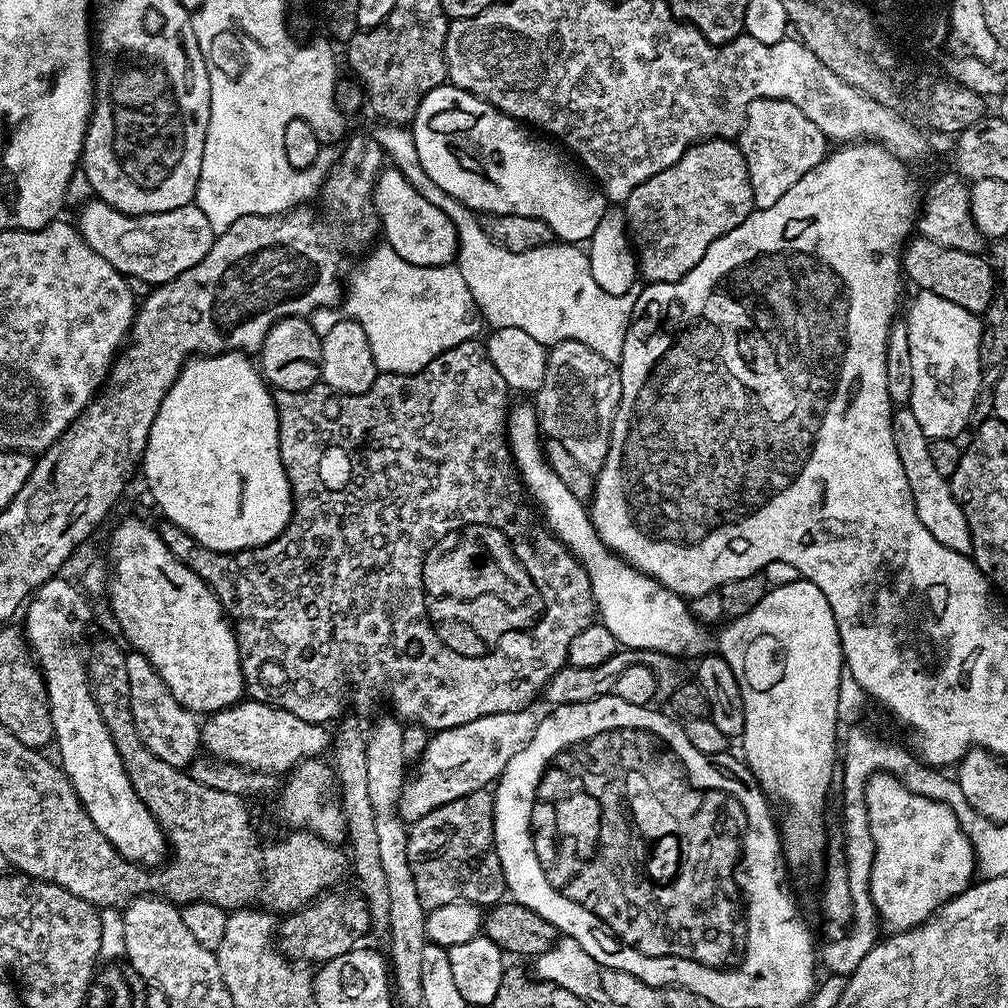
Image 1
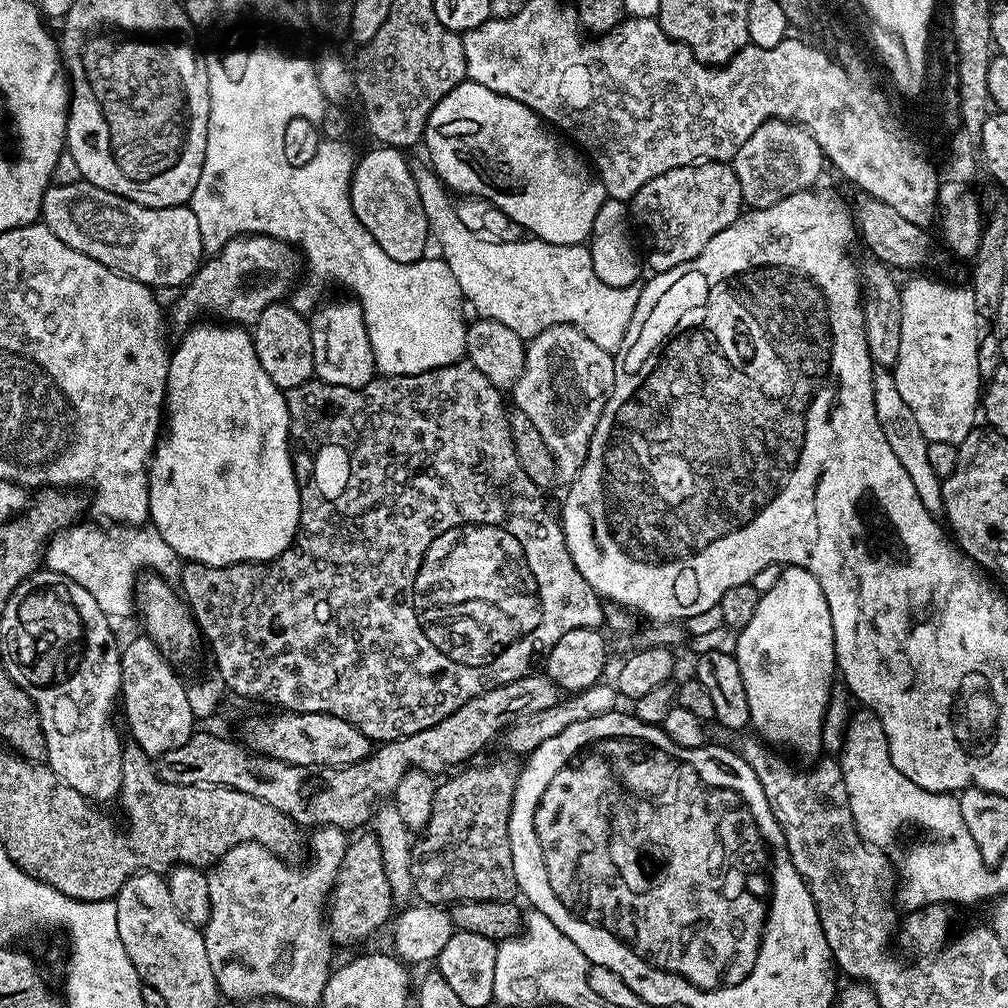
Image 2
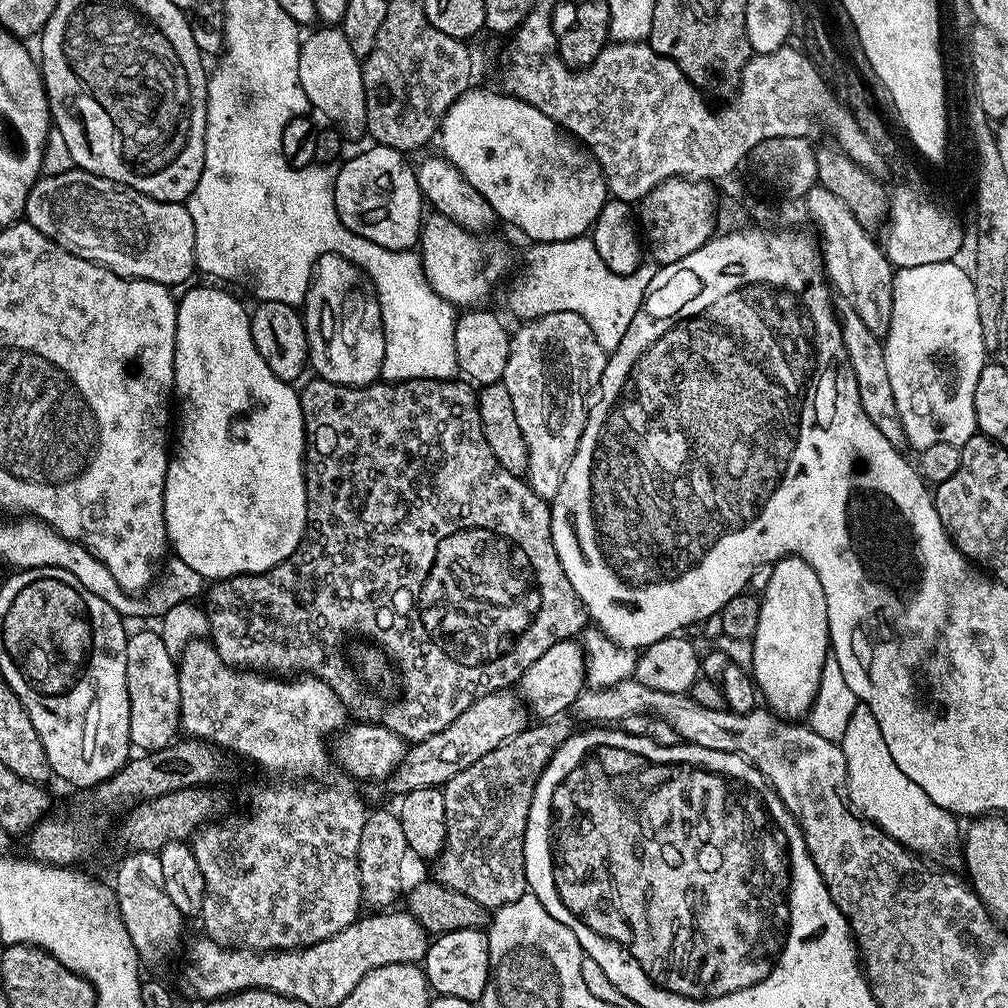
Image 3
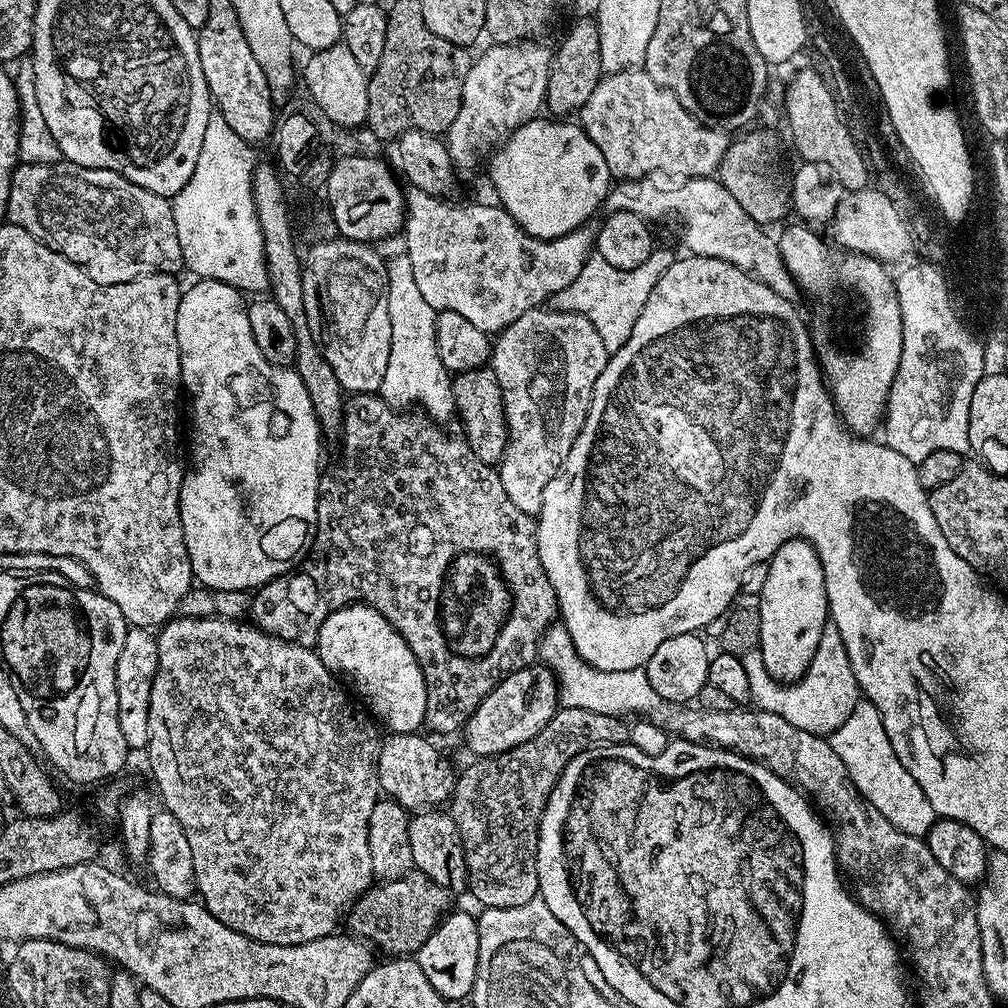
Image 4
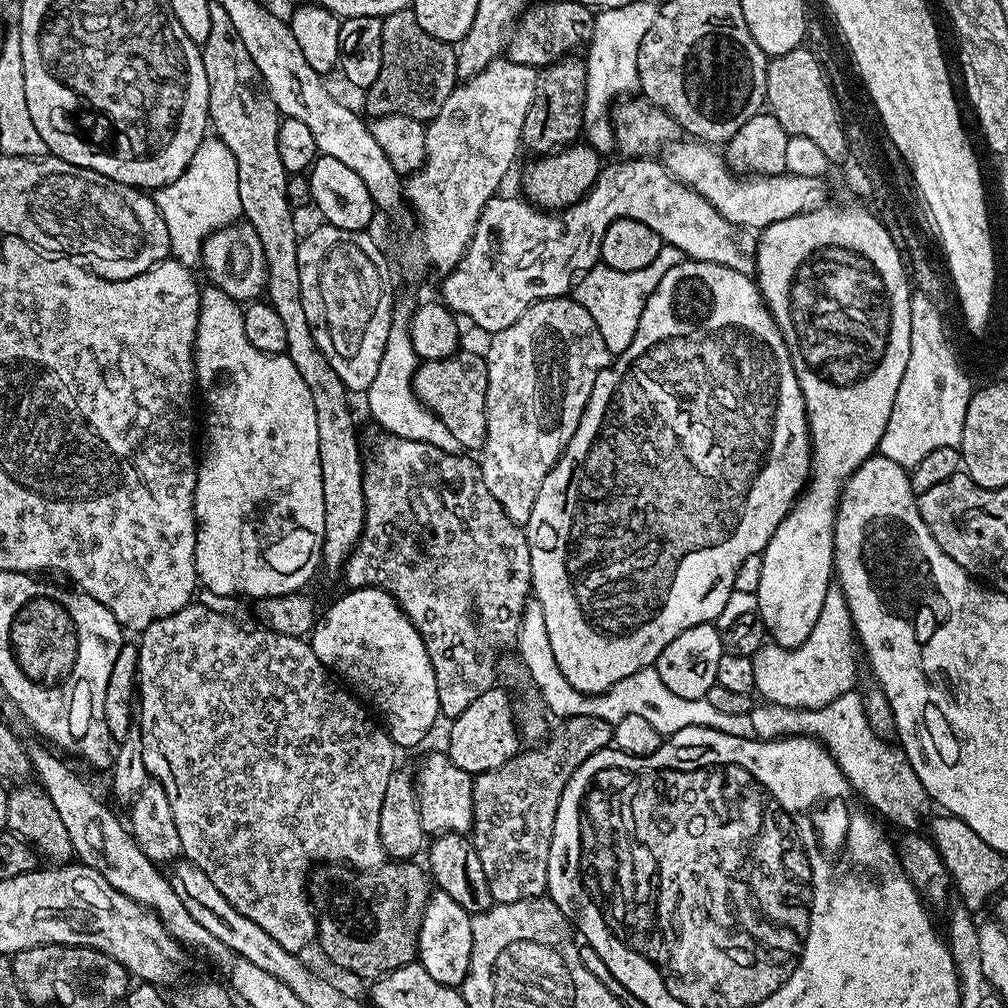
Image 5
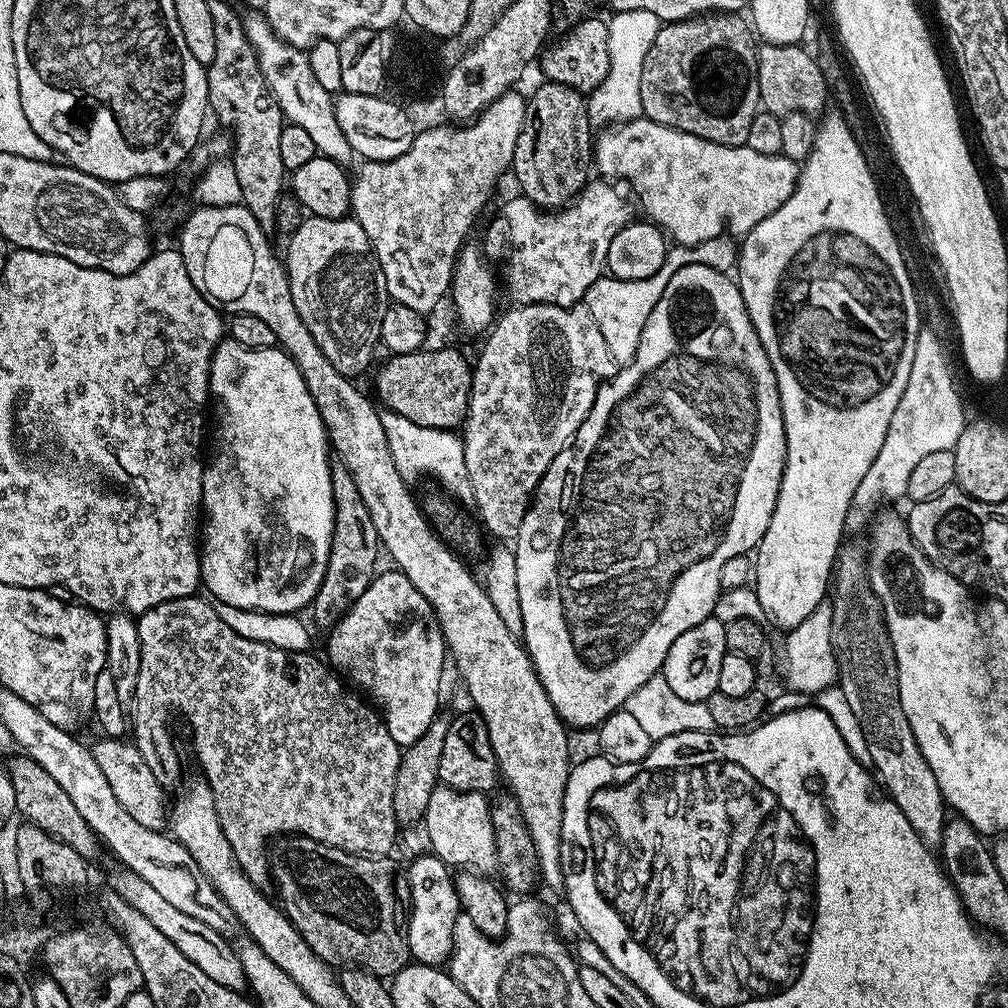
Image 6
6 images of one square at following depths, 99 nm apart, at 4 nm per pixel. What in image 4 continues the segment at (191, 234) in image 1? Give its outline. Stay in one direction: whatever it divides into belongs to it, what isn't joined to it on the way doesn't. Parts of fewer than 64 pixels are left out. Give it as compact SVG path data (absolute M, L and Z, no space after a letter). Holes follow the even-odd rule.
M67 162L54 165L17 163L10 182L6 220L22 226L22 230L34 234L34 238L70 262L79 264L99 284L125 284L140 276L153 276L159 272L176 274L184 268L171 199L122 178L122 174L114 170L87 168Z

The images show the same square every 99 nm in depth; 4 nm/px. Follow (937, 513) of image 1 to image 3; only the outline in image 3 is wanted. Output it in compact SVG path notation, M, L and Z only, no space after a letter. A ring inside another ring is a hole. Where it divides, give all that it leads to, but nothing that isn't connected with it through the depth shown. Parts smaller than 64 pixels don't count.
M831 286L830 294L842 330L843 344L846 346L848 360L854 370L855 381L858 382L859 401L862 402L863 412L870 418L870 422L878 426L878 430L885 435L887 441L890 441L895 448L905 449L908 444L905 438L905 428L902 426L894 403L894 392L891 389L890 376L886 369L883 343L879 337L876 337L863 325L862 318L855 313L856 308L853 308L852 301L848 300L840 287Z

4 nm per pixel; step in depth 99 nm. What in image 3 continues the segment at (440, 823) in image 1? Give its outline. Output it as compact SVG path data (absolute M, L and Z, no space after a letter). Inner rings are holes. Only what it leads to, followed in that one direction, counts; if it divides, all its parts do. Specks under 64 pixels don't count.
M557 718L525 728L502 746L495 747L490 753L478 758L477 762L442 786L447 816L447 840L434 862L433 879L448 889L465 894L489 910L509 905L527 895L524 858L526 819L529 817L530 802L533 801L534 786L537 785L542 770L549 764L558 746L568 740L574 731L574 726L567 720L569 719Z

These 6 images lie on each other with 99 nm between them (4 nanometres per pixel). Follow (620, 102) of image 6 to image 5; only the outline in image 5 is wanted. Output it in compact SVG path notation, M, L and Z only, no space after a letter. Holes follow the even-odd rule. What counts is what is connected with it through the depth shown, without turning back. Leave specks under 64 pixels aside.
M629 2L621 8L606 8L595 13L592 37L587 45L588 73L582 136L588 147L596 152L607 154L616 147L616 135L612 129L610 113L617 101L637 91L640 83L638 50L642 46L642 38L650 30L651 25L652 16L647 6L636 2Z

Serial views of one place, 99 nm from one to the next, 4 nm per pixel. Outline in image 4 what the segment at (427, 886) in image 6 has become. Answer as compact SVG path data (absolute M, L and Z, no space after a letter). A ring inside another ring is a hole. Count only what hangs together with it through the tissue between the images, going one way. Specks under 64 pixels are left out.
M456 912L444 917L440 925L426 938L426 942L414 954L422 974L430 978L430 986L438 990L445 1002L467 1001L472 994L474 978L478 970L478 926L477 917L468 912Z

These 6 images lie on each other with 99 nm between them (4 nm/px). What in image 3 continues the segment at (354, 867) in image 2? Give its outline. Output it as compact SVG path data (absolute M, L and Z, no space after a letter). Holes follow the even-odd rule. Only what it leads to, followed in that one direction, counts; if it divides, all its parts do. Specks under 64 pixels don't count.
M380 808L377 812L369 811L364 817L362 834L358 842L358 870L360 871L360 898L365 905L368 904L372 910L388 910L393 907L396 899L401 899L400 883L404 880L404 859L409 859L408 843L406 834L402 834L402 822L395 811L387 812Z

